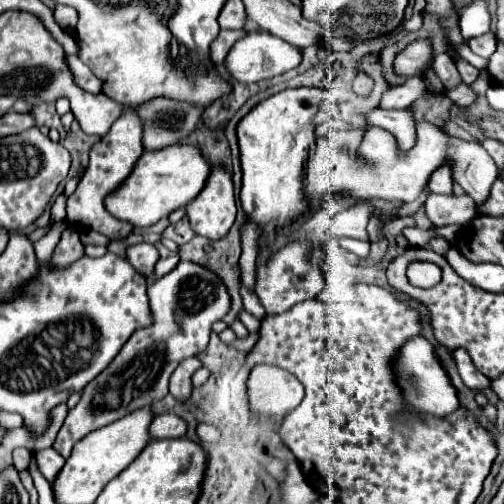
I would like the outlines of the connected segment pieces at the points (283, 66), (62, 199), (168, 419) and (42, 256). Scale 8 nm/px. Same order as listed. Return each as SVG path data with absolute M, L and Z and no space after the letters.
M258 31L258 33L248 33L244 39L236 41L232 45L232 49L226 55L226 71L238 81L238 83L258 83L264 79L270 79L274 75L282 75L290 69L294 69L300 63L302 55L296 47L292 47L290 43L282 41L276 35L270 35L266 31Z
M60 193L52 205L52 221L62 221L62 217L66 215L66 193Z
M174 413L156 415L150 423L152 439L180 439L186 435L186 421Z
M56 222L44 237L34 242L34 250L39 263L48 263L48 259L52 257L65 228L66 224L64 222Z

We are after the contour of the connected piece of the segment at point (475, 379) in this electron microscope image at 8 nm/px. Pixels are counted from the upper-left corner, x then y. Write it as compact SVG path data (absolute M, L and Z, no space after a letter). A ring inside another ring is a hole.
M456 349L456 351L454 351L454 359L456 359L458 371L460 371L462 381L466 383L466 387L478 389L478 391L490 387L490 381L488 381L482 373L478 373L478 369L472 365L467 351L464 351L464 349ZM462 353L464 353L464 355L462 355Z

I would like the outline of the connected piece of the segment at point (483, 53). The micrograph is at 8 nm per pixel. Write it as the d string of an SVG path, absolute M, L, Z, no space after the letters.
M488 31L486 35L480 35L480 37L476 37L476 39L470 39L470 41L468 41L468 47L470 47L476 55L488 59L488 57L496 51L496 35L494 35L492 31Z

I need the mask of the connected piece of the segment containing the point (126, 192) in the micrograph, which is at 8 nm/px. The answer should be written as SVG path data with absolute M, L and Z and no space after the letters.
M178 143L160 151L144 151L132 173L120 183L118 189L108 193L104 207L110 215L130 223L132 227L150 227L192 201L202 191L208 175L210 165L192 145Z

